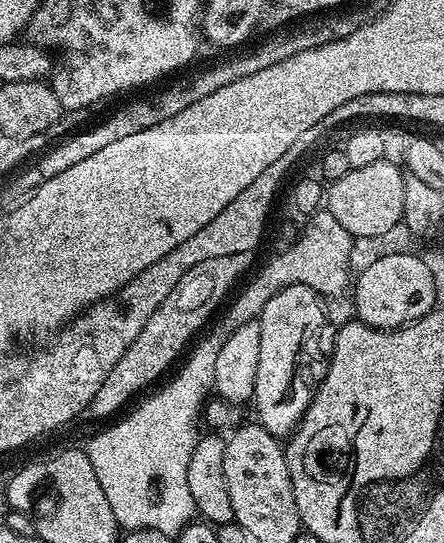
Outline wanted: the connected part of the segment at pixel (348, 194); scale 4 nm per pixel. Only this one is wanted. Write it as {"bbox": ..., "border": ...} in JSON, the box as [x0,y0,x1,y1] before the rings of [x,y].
{"bbox":[327,158,406,238],"border":[[[386,158],[371,162],[371,166],[350,168],[343,178],[332,181],[327,188],[327,211],[356,238],[358,236],[386,233],[403,220],[405,215],[406,173],[396,168]]]}

